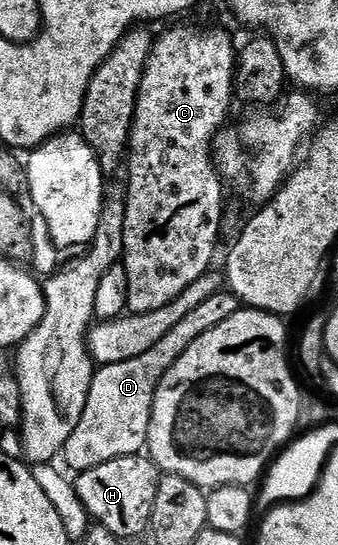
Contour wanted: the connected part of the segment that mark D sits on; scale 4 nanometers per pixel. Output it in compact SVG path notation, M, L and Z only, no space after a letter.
M230 290L218 292L177 322L177 326L173 326L165 338L159 339L157 346L145 350L145 354L129 358L129 362L102 365L89 386L89 398L81 422L77 422L77 430L73 430L61 453L61 460L72 468L72 473L113 462L113 458L140 455L147 446L153 398L167 371L175 365L177 358L181 358L181 354L185 354L185 350L189 350L189 346L193 346L193 342L197 342L197 338L201 338L201 334L209 334L213 326L221 326L225 318L233 318L233 314L240 310L239 299Z

